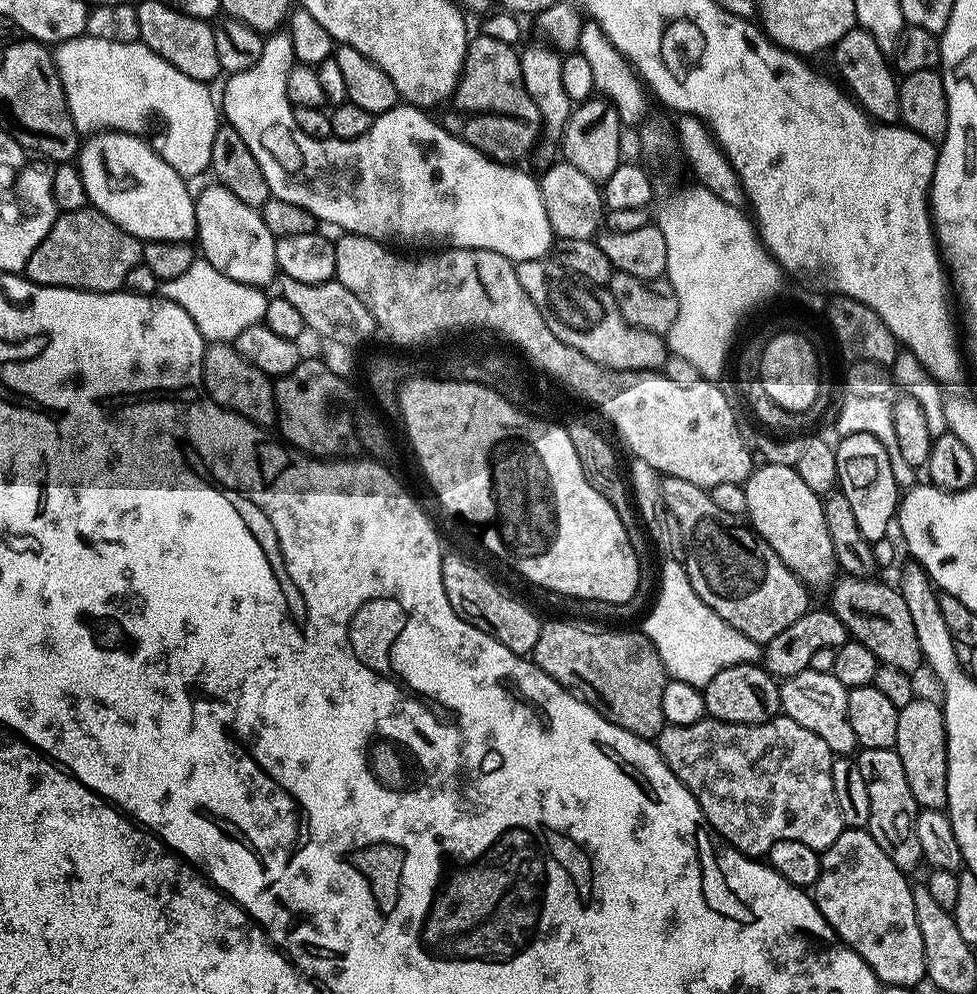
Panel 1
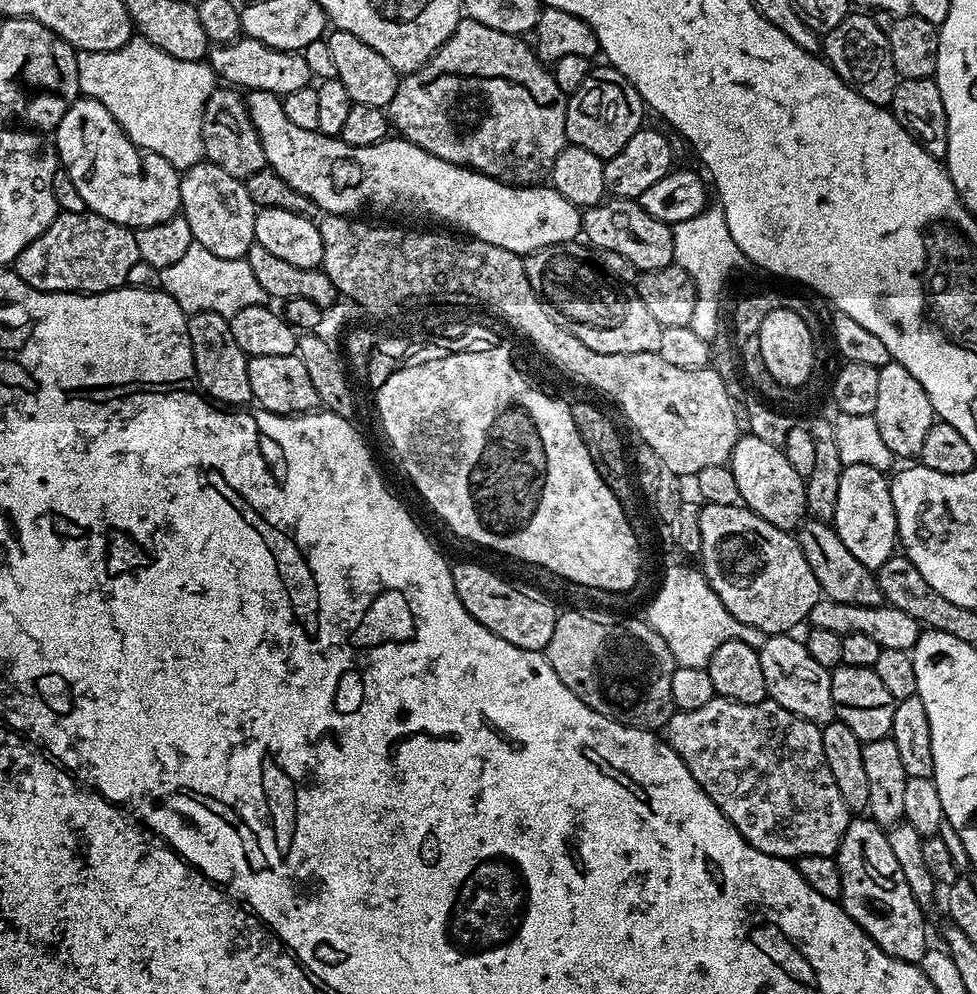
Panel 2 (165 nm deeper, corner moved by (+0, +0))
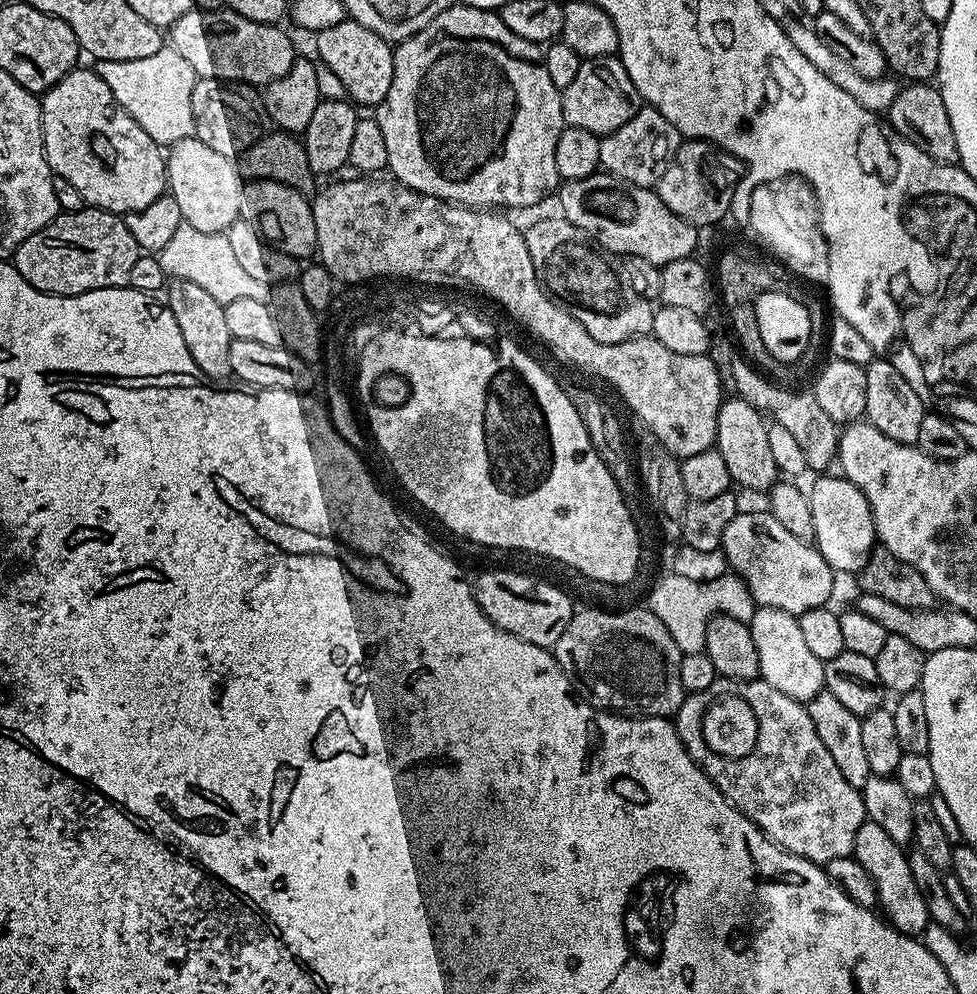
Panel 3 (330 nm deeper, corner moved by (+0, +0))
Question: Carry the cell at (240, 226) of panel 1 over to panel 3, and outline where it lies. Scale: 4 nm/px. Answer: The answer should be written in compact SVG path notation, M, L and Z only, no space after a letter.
M190 135L167 149L166 163L168 188L174 202L178 202L178 210L182 210L185 224L194 226L194 230L227 233L230 225L241 219L245 181L236 169L233 157L210 150L206 142Z

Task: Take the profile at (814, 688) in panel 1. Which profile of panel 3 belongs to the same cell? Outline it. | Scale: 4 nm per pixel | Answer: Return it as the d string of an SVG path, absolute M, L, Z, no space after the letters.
M757 607L751 622L754 646L758 646L758 666L760 667L759 679L764 680L774 690L782 690L786 698L794 698L799 704L807 705L819 692L825 691L824 686L824 661L814 658L814 654L807 646L802 635L802 626L797 617L786 614L786 610Z

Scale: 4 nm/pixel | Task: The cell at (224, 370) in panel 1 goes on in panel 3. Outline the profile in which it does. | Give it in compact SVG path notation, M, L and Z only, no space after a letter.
M169 279L166 284L166 293L168 292L168 297L166 297L166 303L170 314L174 314L174 318L178 321L178 330L182 330L182 338L186 342L186 350L190 350L190 358L194 358L194 362L198 362L198 370L202 370L202 374L209 376L214 382L223 381L223 376L226 378L232 376L232 371L230 370L230 342L232 341L232 335L230 334L230 329L226 327L226 314L224 313L224 305L218 302L218 298L213 298L207 290L202 290L202 286L197 286L194 282L188 282L186 280L173 280Z

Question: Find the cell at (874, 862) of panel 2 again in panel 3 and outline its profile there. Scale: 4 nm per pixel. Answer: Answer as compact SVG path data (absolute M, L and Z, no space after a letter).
M865 819L862 826L858 826L858 838L854 838L854 850L852 855L858 862L862 862L862 867L866 869L866 874L874 878L876 887L876 898L879 907L884 907L883 915L887 923L905 936L913 938L919 937L927 930L930 923L928 919L928 907L924 901L924 895L918 890L914 878L910 874L910 866L905 849L878 822Z

